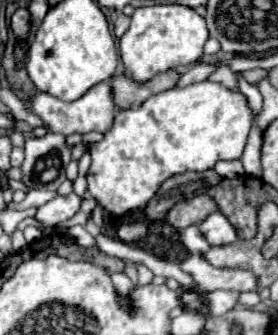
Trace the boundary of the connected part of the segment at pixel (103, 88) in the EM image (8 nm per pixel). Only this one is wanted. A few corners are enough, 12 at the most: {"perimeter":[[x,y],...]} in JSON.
{"perimeter":[[108,81],[66,103],[36,93],[32,111],[52,133],[108,133],[114,99]]}

